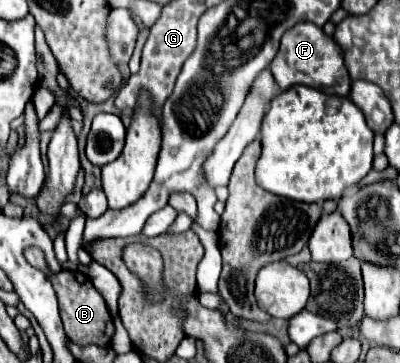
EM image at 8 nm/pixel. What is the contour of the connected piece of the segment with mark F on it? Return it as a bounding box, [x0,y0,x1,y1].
[269,23,351,95]

